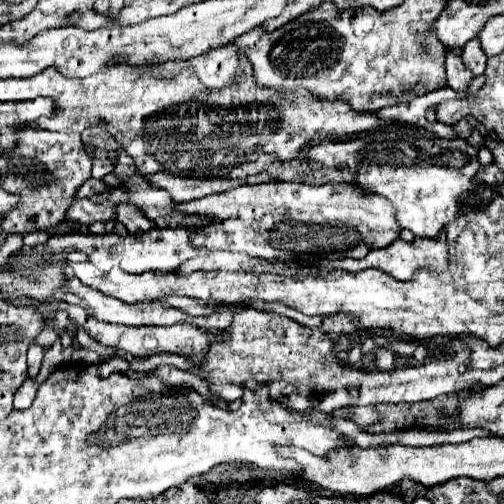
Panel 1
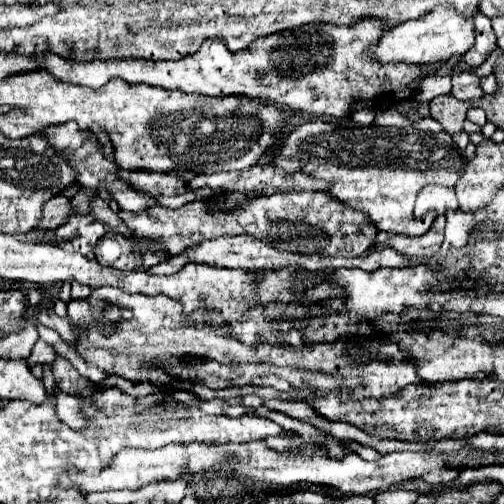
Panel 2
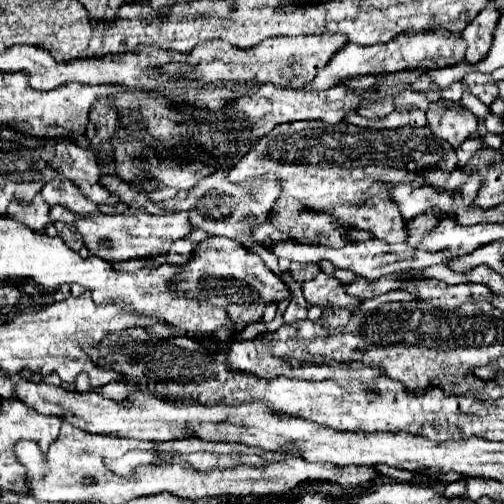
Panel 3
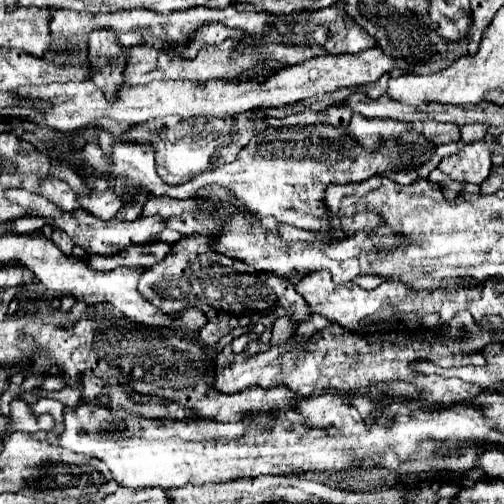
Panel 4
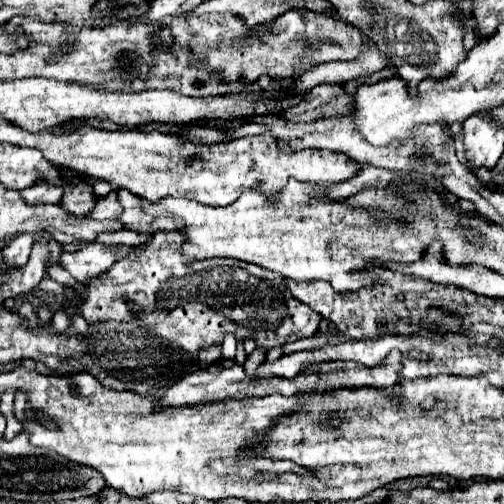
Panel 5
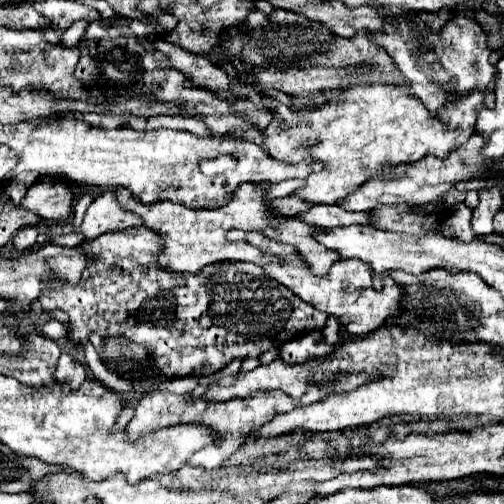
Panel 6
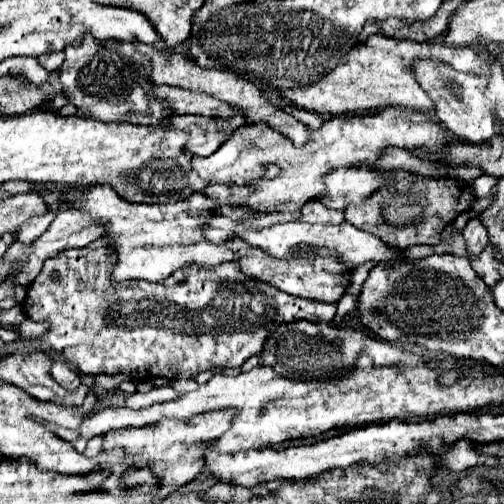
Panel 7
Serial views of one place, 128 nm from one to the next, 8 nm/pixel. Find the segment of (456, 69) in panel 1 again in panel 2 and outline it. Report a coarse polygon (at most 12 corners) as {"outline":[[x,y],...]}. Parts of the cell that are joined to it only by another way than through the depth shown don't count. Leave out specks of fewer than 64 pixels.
{"outline":[[454,70],[452,94],[460,100],[482,98],[478,76]]}

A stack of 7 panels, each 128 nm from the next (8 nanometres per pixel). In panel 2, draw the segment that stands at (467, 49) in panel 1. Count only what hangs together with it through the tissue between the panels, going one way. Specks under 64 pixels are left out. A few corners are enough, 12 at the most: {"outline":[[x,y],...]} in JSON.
{"outline":[[474,14],[476,42],[462,58],[480,66],[496,50],[490,18]]}

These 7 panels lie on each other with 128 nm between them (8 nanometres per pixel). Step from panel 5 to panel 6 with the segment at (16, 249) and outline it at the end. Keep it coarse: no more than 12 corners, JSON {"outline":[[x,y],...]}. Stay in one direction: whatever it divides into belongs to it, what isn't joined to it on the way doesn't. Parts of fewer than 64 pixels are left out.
{"outline":[[20,228],[12,238],[12,246],[26,250],[36,244],[38,228]]}

